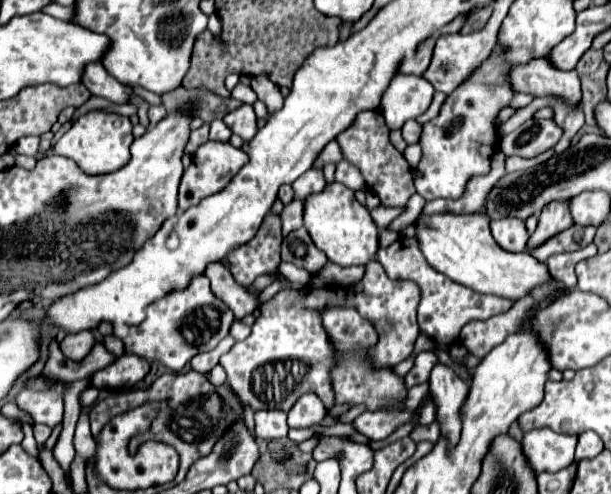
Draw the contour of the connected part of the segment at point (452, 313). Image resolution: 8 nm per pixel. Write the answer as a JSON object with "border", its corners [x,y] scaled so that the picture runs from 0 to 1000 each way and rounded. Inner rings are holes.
{"border":[[[655,480],[638,500],[619,504],[615,528],[625,532],[628,549],[638,557],[638,565],[674,565],[687,577],[687,585],[691,585],[691,609],[684,621],[687,670],[704,678],[710,690],[717,690],[723,698],[740,698],[750,686],[753,666],[766,650],[799,646],[805,638],[831,630],[838,617],[828,605],[815,605],[812,597],[789,597],[766,581],[756,581],[753,573],[743,573],[740,565],[730,565],[730,557],[723,557],[704,540],[704,532],[694,524],[694,516],[687,508],[684,484],[678,484],[678,480]]]}

